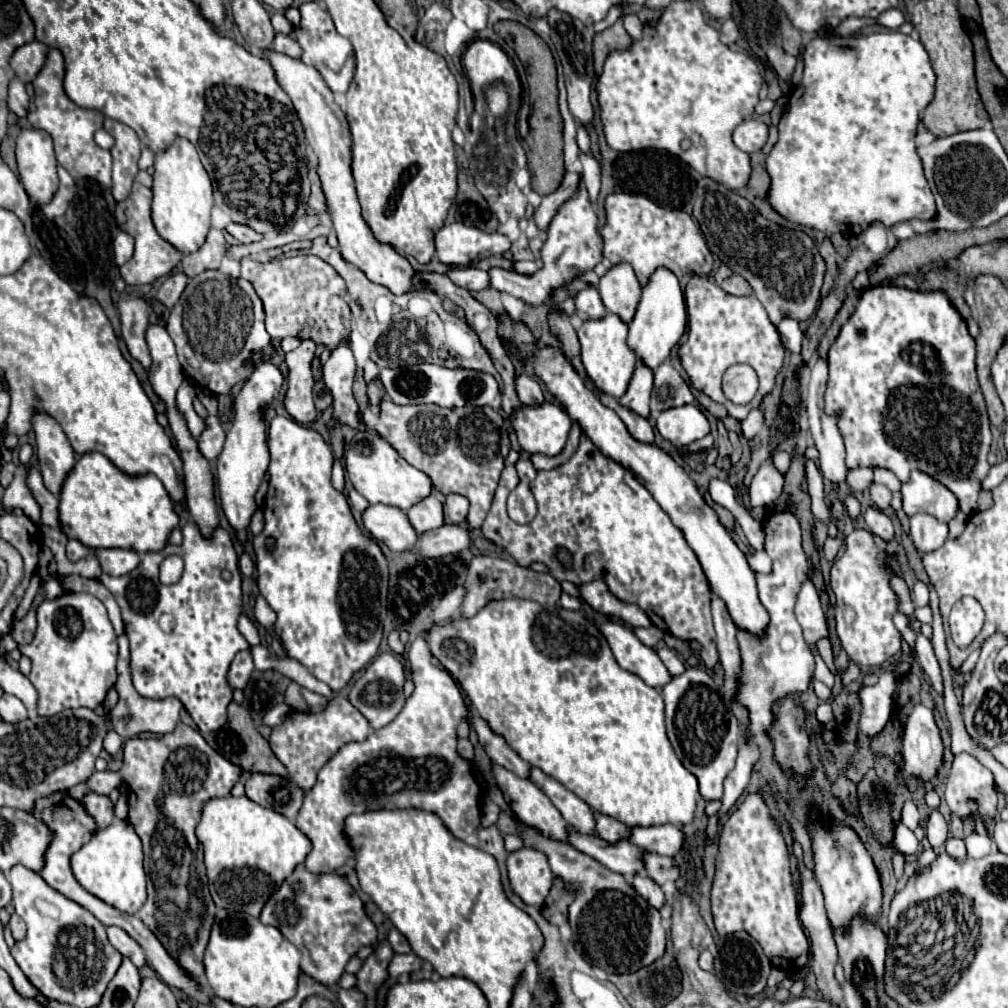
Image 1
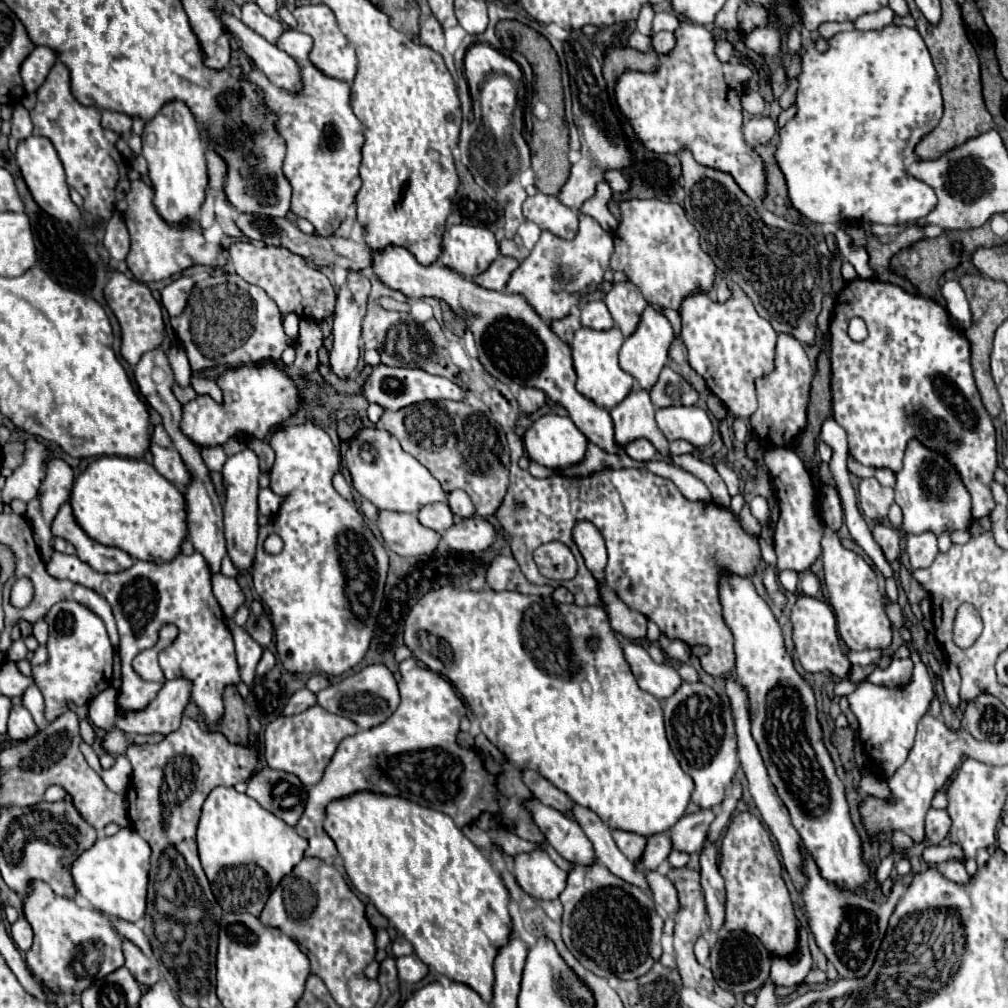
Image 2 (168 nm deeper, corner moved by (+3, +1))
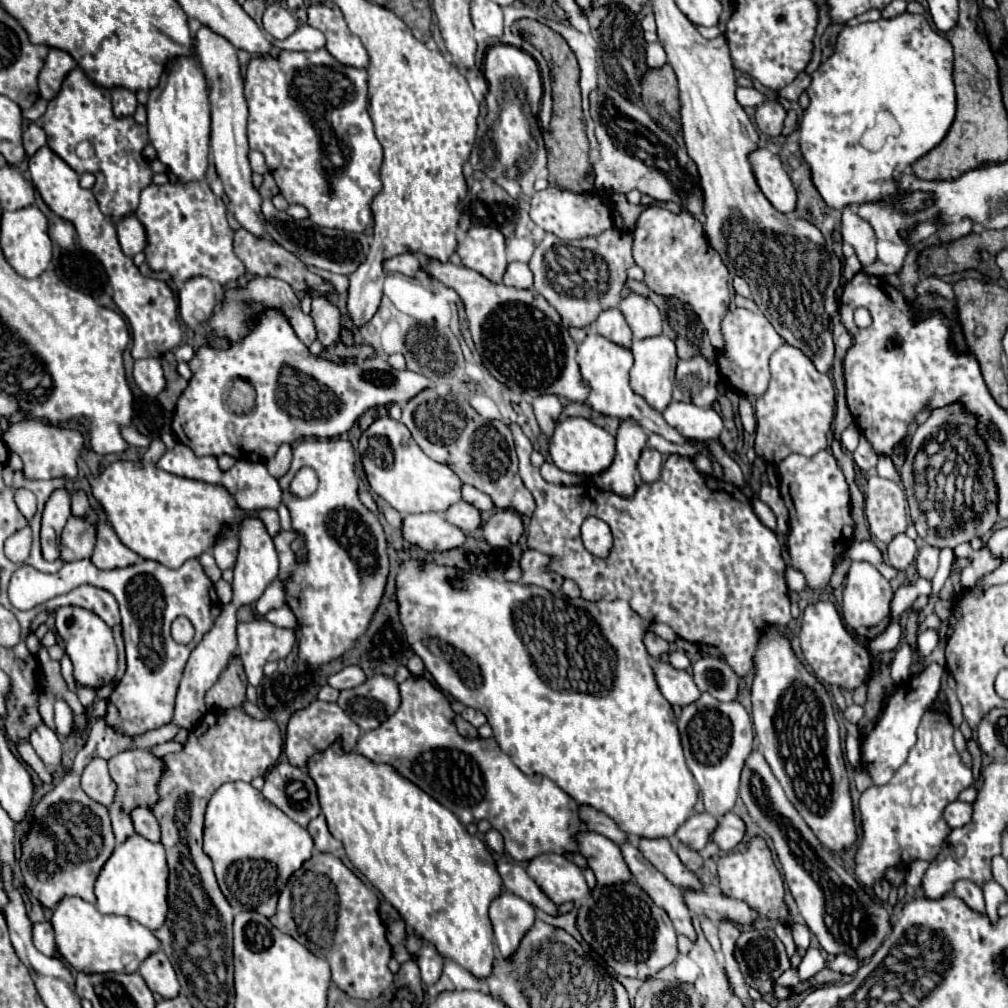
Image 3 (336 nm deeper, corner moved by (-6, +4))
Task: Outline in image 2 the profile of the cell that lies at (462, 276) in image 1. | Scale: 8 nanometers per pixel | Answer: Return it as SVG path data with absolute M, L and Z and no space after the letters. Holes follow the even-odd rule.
M499 255L485 273L479 273L477 277L473 277L473 281L485 289L493 289L493 291L505 291L505 283L509 279L509 275L517 269L519 261L513 257L505 257Z

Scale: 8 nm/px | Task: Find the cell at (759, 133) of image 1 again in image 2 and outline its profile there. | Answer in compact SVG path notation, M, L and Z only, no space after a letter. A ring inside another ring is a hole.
M759 115L759 117L753 117L747 123L743 123L743 137L745 137L745 143L751 147L767 143L775 135L775 131L777 131L777 127L775 127L773 119L769 119L769 117Z

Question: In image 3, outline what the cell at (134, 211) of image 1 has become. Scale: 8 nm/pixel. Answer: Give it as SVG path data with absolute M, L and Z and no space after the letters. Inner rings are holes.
M206 182L150 184L140 194L136 216L148 232L144 254L154 272L168 270L178 282L206 276L222 286L244 276L246 268L232 250L234 232L226 222L226 204L206 186Z

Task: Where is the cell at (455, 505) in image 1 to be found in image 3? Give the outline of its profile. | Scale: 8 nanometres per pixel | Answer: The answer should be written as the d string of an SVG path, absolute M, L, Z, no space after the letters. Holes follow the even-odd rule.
M464 484L464 486L462 486L462 498L464 498L468 504L476 506L478 510L482 510L482 512L490 512L490 510L494 510L494 502L492 502L492 498L490 498L488 494L484 494L482 490L470 486L470 484Z

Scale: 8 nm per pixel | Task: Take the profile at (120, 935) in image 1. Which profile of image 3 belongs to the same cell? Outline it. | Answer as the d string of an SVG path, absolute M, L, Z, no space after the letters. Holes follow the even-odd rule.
M162 950L148 956L142 962L140 974L146 980L148 988L156 996L160 996L160 998L176 998L180 994L180 986L178 986L178 978L174 974L174 968L170 966L170 960L166 958L166 954L162 954Z

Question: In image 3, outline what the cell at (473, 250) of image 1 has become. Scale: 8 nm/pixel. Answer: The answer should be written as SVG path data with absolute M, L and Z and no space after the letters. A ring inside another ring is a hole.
M474 226L468 230L464 242L458 246L458 254L466 268L476 270L492 282L502 282L506 272L506 246L498 228Z

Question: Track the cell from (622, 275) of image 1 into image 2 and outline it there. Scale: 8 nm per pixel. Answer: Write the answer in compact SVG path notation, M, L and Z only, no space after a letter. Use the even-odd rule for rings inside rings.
M631 281L613 283L611 291L605 295L605 305L615 321L615 325L621 329L625 337L633 333L637 327L637 321L647 307L647 301L641 297L641 291Z

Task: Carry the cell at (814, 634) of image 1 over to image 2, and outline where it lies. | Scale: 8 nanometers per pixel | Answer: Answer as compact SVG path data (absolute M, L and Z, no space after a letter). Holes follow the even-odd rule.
M797 595L797 603L793 605L791 613L791 623L793 623L793 643L795 651L799 655L799 661L805 671L813 673L823 673L829 671L835 677L847 677L851 663L849 659L841 653L839 649L839 639L837 639L837 627L835 627L835 615L831 613L831 607L815 597Z

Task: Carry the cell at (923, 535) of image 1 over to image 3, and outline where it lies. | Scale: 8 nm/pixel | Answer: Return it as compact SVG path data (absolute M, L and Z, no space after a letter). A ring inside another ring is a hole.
M924 546L918 556L916 556L916 568L918 568L918 574L926 580L932 580L936 570L938 570L938 554L940 550L934 548L934 546Z

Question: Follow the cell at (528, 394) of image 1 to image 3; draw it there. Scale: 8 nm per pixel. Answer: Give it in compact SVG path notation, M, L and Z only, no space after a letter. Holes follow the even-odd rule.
M538 396L534 400L534 414L536 414L536 420L542 428L542 432L552 438L554 434L554 428L556 428L556 420L560 418L560 412L562 412L562 404L556 396Z

